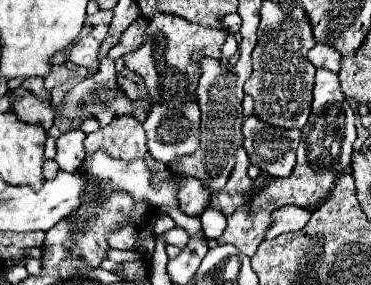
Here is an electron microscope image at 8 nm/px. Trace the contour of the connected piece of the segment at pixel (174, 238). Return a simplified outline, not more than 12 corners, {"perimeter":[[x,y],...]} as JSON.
{"perimeter":[[173,227],[171,231],[165,231],[167,243],[183,247],[189,241],[183,229]]}

